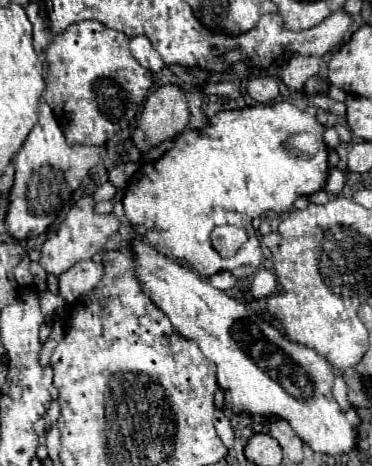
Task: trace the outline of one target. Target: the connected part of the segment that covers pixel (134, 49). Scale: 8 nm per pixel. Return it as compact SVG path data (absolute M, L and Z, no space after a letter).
M133 36L131 38L131 54L141 66L145 66L151 72L159 72L165 66L159 52L153 48L153 44L147 36Z

